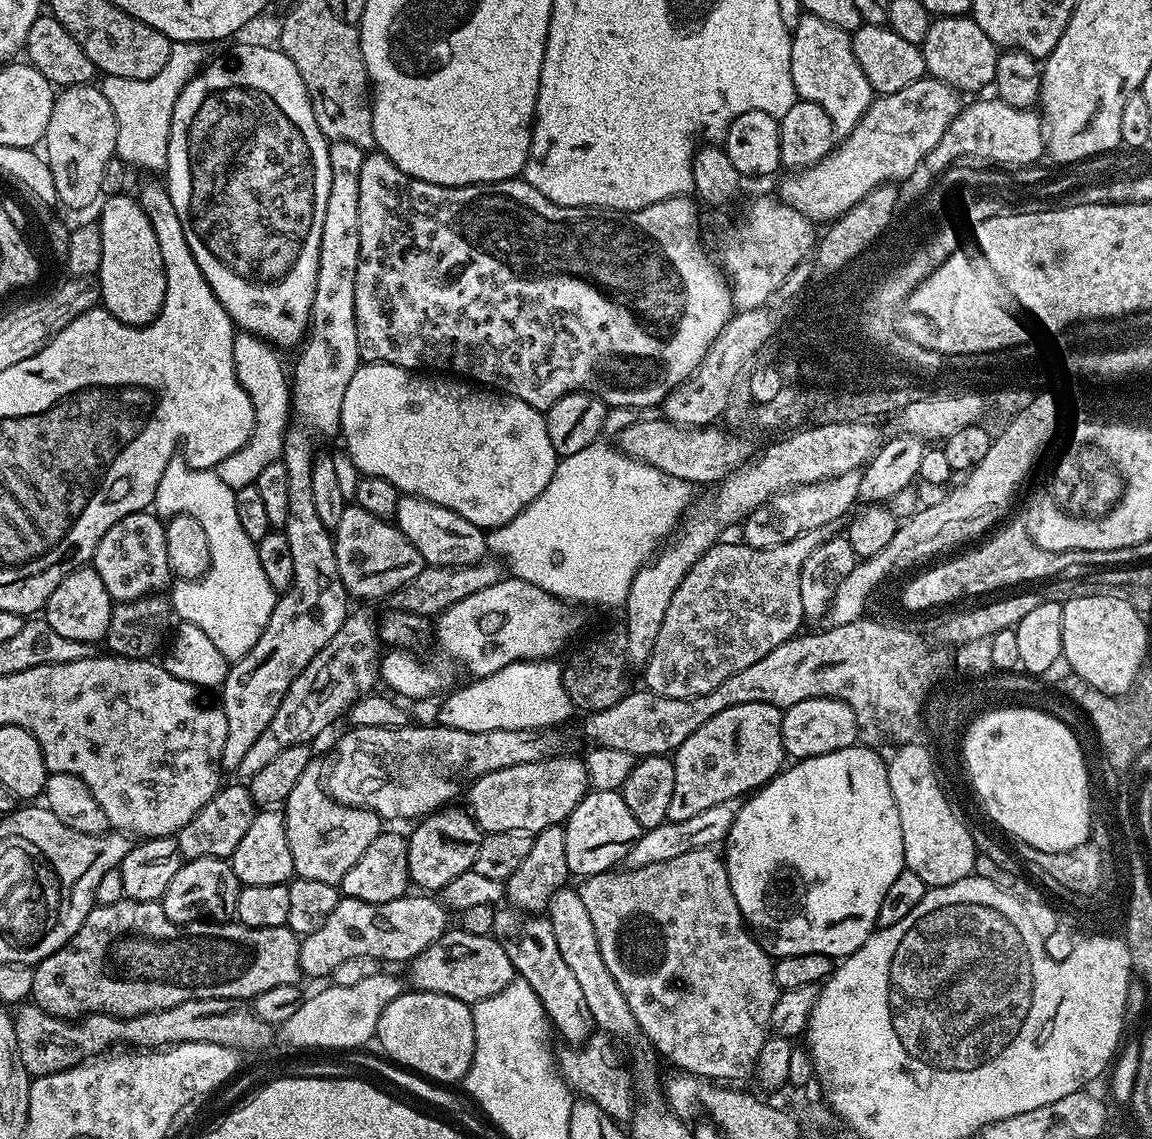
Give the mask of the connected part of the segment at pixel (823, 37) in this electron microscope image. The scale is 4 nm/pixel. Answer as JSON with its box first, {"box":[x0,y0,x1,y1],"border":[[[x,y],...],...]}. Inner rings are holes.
{"box":[790,14,874,137],"border":[[[804,14],[790,35],[790,74],[797,97],[818,102],[818,106],[830,114],[837,137],[850,135],[874,99],[870,82],[866,82],[866,74],[862,74],[858,58],[854,58],[850,33],[822,18]]]}

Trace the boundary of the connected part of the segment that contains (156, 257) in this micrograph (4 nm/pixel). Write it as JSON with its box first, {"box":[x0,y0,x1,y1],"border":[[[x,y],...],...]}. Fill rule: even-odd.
{"box":[98,194,166,324],"border":[[[121,194],[107,197],[103,201],[104,209],[100,212],[98,223],[102,234],[102,262],[98,273],[100,286],[100,304],[111,316],[123,324],[151,324],[160,313],[166,298],[166,270],[164,269],[164,250],[161,237],[150,226],[148,209],[135,195]]]}

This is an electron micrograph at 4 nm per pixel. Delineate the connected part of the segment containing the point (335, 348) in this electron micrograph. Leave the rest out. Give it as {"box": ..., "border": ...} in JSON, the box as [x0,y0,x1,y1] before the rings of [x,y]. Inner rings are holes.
{"box":[221,140,365,773],"border":[[[334,140],[329,143],[330,195],[326,197],[326,214],[322,218],[322,242],[318,246],[318,276],[314,286],[312,309],[308,315],[308,331],[299,345],[296,369],[290,372],[292,418],[284,443],[283,462],[290,478],[290,514],[283,534],[290,542],[294,558],[292,584],[277,599],[270,622],[262,630],[262,638],[254,642],[254,650],[229,667],[222,685],[226,714],[226,746],[222,746],[221,769],[235,773],[250,746],[258,742],[258,734],[270,726],[290,682],[310,666],[314,654],[338,634],[338,626],[350,615],[350,597],[338,574],[336,545],[330,529],[322,526],[314,510],[314,494],[310,487],[312,462],[318,455],[316,440],[340,432],[342,398],[346,386],[362,363],[358,350],[358,328],[354,314],[354,282],[360,261],[358,238],[358,174],[362,172],[365,149],[354,142]]]}

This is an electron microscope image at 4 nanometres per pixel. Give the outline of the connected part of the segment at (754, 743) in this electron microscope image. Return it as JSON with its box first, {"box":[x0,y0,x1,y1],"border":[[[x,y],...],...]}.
{"box":[668,702,786,820],"border":[[[746,702],[742,706],[730,706],[726,710],[714,714],[714,718],[710,718],[710,722],[702,722],[702,726],[698,726],[698,730],[694,730],[694,734],[690,734],[690,738],[686,738],[686,742],[682,742],[682,746],[677,748],[672,756],[672,765],[674,766],[674,795],[670,797],[668,819],[685,820],[686,818],[694,818],[694,814],[698,814],[702,810],[707,810],[710,806],[715,806],[717,802],[740,800],[755,792],[756,789],[761,788],[763,784],[767,784],[769,780],[773,780],[786,764],[786,753],[782,746],[783,717],[783,711],[776,708],[773,704],[767,704],[766,702]]]}

